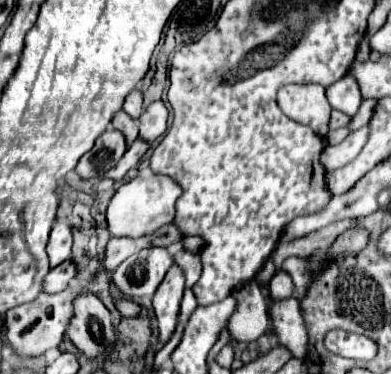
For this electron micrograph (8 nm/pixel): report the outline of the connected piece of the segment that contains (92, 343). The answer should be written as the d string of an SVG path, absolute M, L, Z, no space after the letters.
M78 295L72 303L72 317L68 323L70 341L88 357L102 357L112 339L112 323L110 311L106 305L94 295Z

